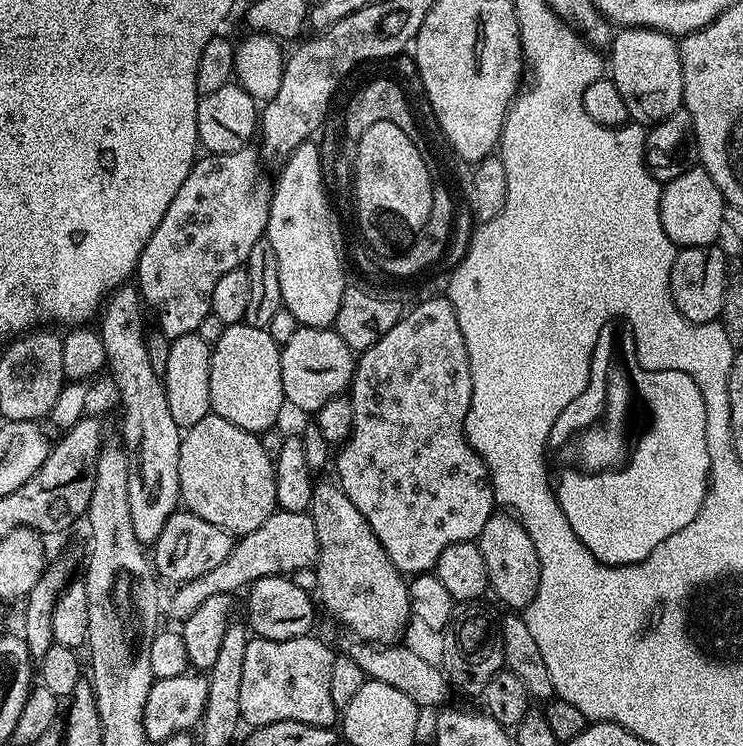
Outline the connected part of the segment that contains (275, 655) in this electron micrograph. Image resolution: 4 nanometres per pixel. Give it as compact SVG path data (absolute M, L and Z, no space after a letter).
M309 634L307 636L295 636L289 640L267 640L261 636L249 639L248 645L246 646L246 656L243 659L241 680L241 721L245 725L252 724L251 727L253 729L258 729L279 726L285 720L289 720L290 722L298 722L299 724L313 724L315 728L331 728L337 723L338 709L334 706L334 698L330 696L330 672L332 670L334 652L331 652L322 641L315 640L314 637L315 635Z

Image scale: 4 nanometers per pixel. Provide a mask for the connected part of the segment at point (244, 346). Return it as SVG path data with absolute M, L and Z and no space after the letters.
M241 322L227 325L222 338L218 338L211 349L211 411L247 432L261 434L275 429L280 411L286 408L280 365L281 345L277 344L267 328L256 328Z

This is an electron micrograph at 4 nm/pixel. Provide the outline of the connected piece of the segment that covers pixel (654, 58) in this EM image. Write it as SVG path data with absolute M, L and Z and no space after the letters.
M652 28L621 29L614 37L608 64L610 79L626 102L629 117L638 124L651 126L679 111L684 99L684 71L679 43L667 32Z

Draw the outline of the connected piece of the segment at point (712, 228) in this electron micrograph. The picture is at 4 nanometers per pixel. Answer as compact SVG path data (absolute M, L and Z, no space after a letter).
M693 166L669 184L663 185L660 194L660 213L662 226L673 244L680 248L715 245L724 228L724 208L726 201L718 190L714 178L703 167Z

